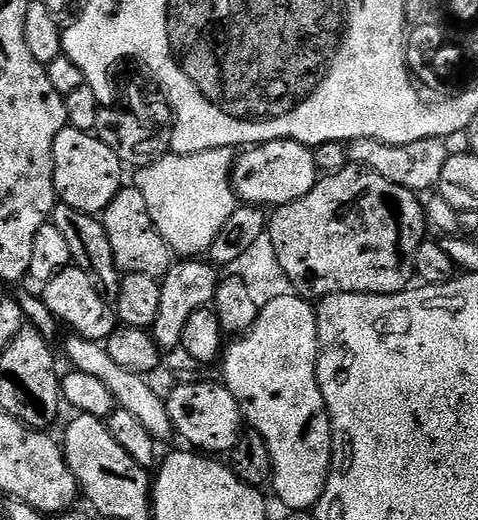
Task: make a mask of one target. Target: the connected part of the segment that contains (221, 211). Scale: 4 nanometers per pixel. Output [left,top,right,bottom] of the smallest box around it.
[135,149,239,259]

